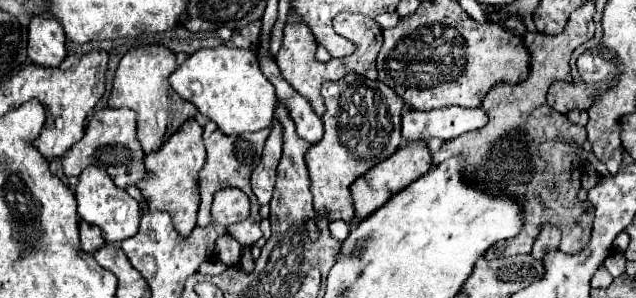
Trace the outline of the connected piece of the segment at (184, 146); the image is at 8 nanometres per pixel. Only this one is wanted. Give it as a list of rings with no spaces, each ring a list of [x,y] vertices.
[[[195,119],[185,121],[169,141],[165,141],[165,147],[161,147],[157,153],[149,153],[145,157],[145,167],[149,175],[137,183],[145,197],[143,211],[167,211],[173,217],[175,229],[187,237],[191,229],[195,227],[197,209],[199,209],[199,185],[197,185],[197,173],[201,171],[205,163],[205,147],[203,147],[203,129]]]

